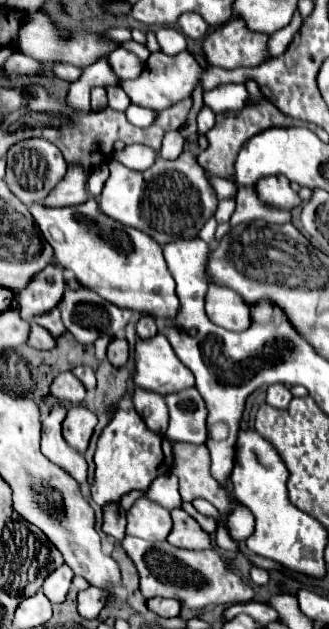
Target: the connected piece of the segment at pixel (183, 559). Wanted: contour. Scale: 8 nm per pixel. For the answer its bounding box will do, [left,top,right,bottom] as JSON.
[121,535,253,609]

